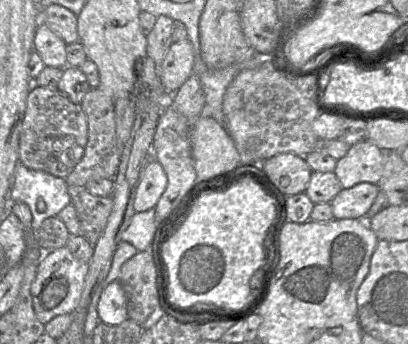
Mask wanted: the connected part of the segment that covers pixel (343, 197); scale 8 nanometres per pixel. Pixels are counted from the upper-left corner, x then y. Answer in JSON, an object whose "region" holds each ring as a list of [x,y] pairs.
{"region":[[[359,183],[351,188],[343,188],[331,201],[336,219],[364,219],[377,197],[378,184]]]}

